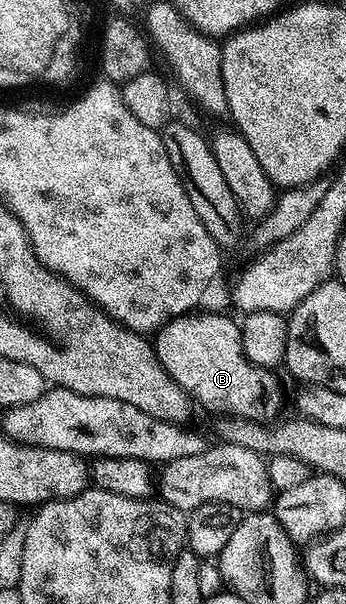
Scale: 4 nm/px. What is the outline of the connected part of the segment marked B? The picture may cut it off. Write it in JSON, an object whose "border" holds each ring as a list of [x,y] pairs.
{"border":[[[200,313],[184,314],[155,331],[156,358],[162,368],[166,368],[166,372],[188,393],[193,403],[200,405],[201,402],[206,409],[214,410],[215,415],[233,414],[259,422],[275,419],[280,404],[280,386],[275,378],[277,375],[273,371],[260,369],[244,355],[240,335],[241,323],[237,319],[235,322],[234,319],[227,318],[224,314]]]}

